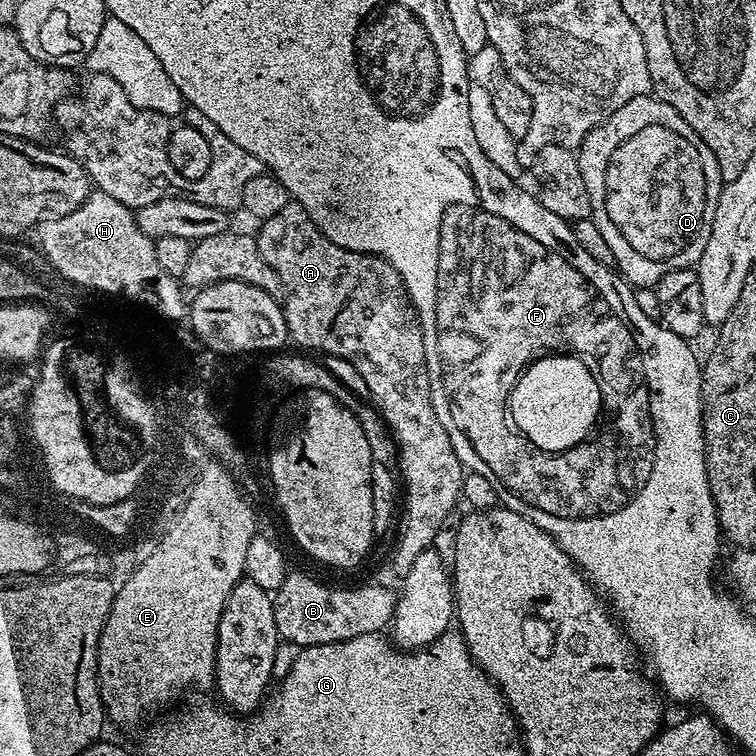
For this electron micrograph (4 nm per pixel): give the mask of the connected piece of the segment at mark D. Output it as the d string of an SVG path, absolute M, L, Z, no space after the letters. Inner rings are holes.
M652 94L639 96L626 102L626 106L614 110L614 114L610 114L610 118L606 118L597 128L586 134L586 138L580 143L578 149L578 159L582 170L582 179L586 182L586 194L590 194L590 206L592 207L590 218L598 226L602 238L606 238L606 246L610 246L610 251L616 259L615 267L627 283L633 286L655 286L666 274L679 268L693 267L699 262L702 258L702 250L706 250L706 238L710 238L710 226L714 222L714 210L718 206L722 181L718 162L714 158L710 146L706 146L706 142L702 142L702 138L698 138L698 134L694 134L694 130L690 130L690 122L686 122L686 118L682 118L682 114L678 114L678 110L674 110L674 106L656 99ZM688 176L700 176L700 182L690 182Z

